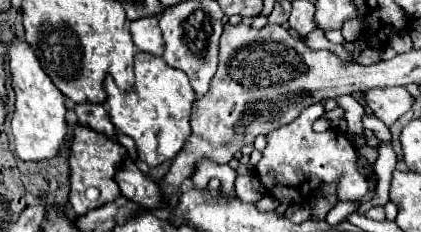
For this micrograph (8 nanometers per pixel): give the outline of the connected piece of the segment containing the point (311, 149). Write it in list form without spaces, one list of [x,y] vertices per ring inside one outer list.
[[[311,105],[299,113],[299,117],[287,125],[277,127],[271,131],[269,143],[263,149],[263,157],[255,169],[261,185],[265,191],[273,197],[277,197],[281,203],[299,203],[309,193],[319,189],[321,185],[327,183],[337,183],[337,193],[339,201],[357,201],[367,195],[367,179],[357,173],[355,161],[357,161],[357,151],[353,147],[352,140],[346,133],[327,129],[323,133],[315,133],[311,129],[313,121],[323,115],[323,105]]]

